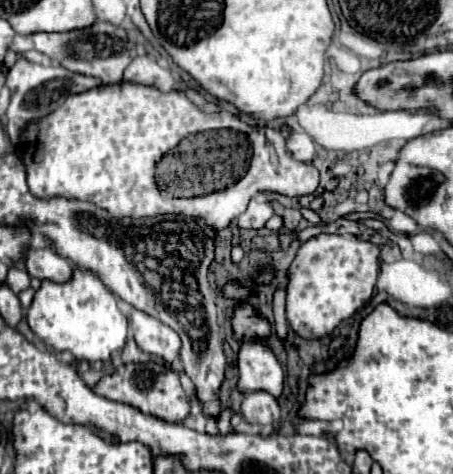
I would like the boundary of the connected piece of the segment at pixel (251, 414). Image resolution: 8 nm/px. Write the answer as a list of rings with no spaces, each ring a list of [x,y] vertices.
[[[251,392],[243,398],[241,414],[247,422],[257,426],[269,426],[275,424],[281,416],[281,408],[277,398],[273,398],[267,392]]]

